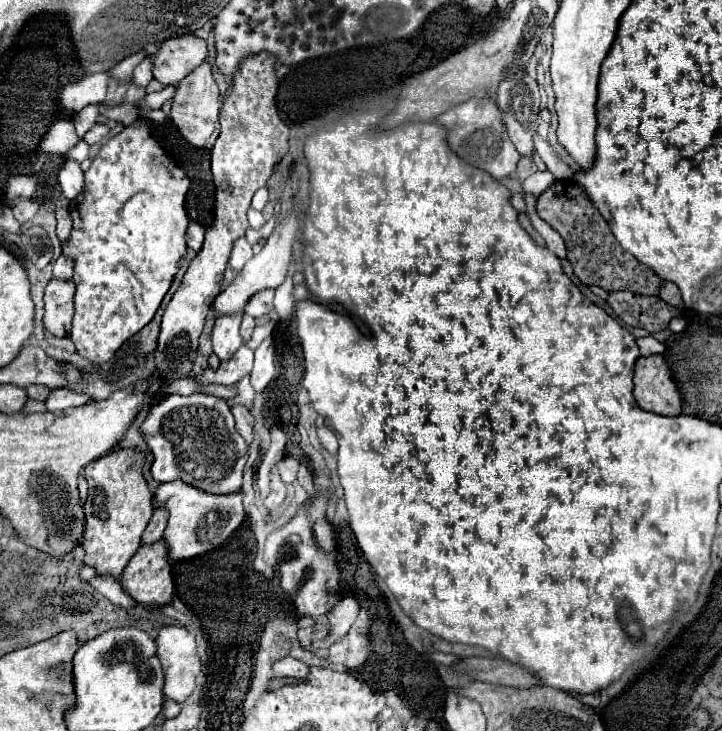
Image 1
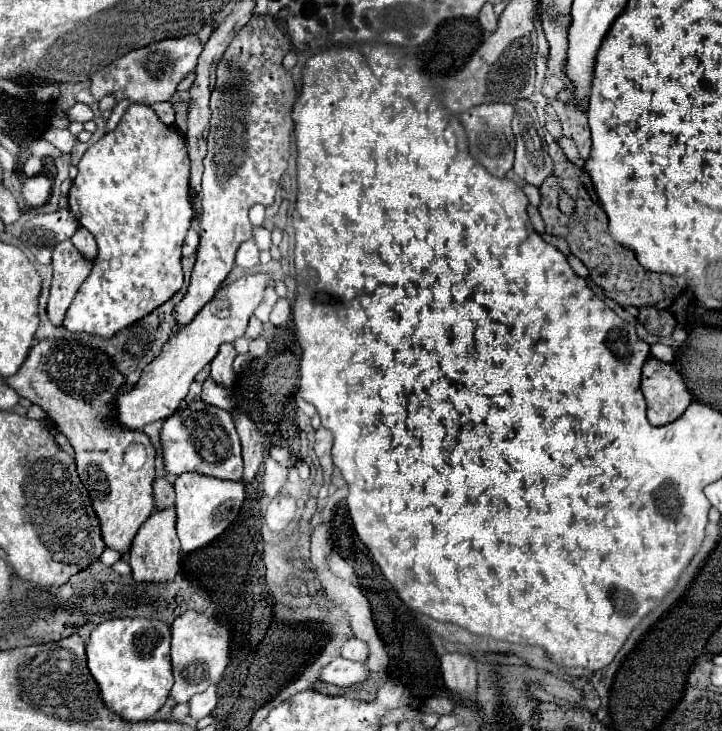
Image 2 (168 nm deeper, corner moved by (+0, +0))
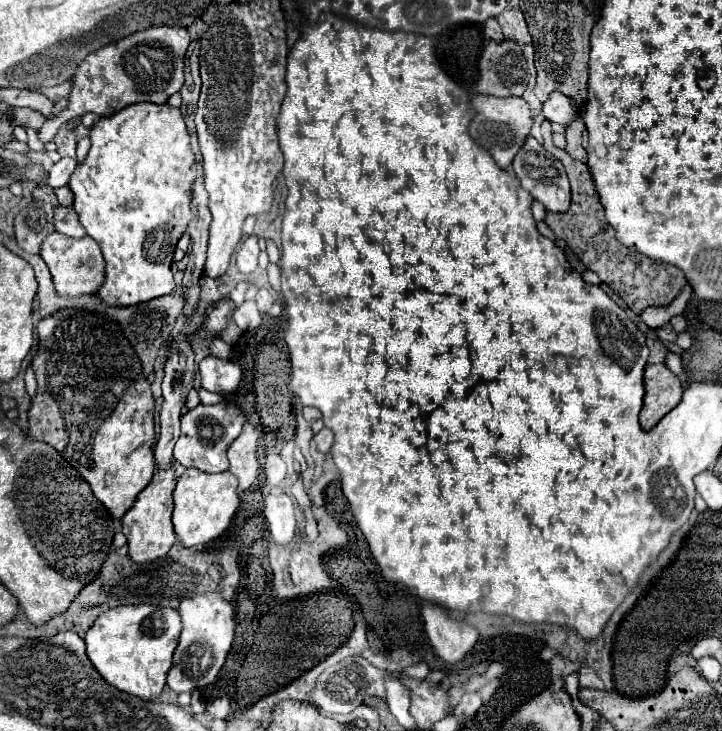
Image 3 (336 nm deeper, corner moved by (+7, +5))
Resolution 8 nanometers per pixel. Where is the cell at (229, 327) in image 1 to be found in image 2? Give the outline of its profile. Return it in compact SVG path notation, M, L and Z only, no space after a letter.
M221 344L217 356L211 360L211 376L223 388L229 388L235 382L235 374L233 374L235 356L237 356L237 352L235 352L233 344Z

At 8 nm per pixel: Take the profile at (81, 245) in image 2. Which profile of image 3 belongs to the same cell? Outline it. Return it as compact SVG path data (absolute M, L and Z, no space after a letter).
M56 207L54 209L54 229L68 237L84 237L86 231L78 221L74 207Z

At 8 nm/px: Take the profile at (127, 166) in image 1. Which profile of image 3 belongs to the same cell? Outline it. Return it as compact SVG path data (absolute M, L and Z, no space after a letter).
M138 103L124 107L118 115L102 117L90 129L90 153L70 177L74 209L86 233L100 245L106 259L106 281L98 295L108 305L136 305L154 297L168 295L174 287L170 271L172 251L184 235L192 211L192 183L196 179L196 155L180 109L170 105Z

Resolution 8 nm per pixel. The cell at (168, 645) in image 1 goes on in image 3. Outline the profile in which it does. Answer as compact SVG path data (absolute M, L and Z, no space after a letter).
M204 593L184 599L178 607L184 629L180 635L180 643L174 651L174 665L168 671L168 687L176 693L202 689L216 681L226 655L234 641L236 629L236 611L232 603L222 599L218 593Z

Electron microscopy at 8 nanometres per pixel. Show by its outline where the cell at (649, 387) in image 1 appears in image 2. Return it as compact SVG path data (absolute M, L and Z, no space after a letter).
M647 358L641 374L641 392L647 400L647 420L653 426L663 426L677 420L691 404L681 374L673 364L657 358Z

